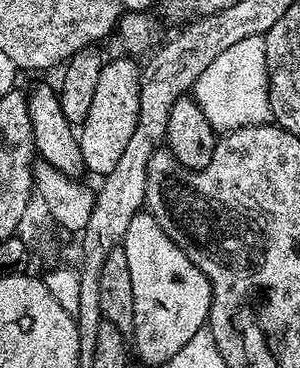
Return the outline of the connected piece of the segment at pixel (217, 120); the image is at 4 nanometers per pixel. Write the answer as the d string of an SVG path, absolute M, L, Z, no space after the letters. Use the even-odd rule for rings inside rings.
M246 36L238 44L226 48L226 52L210 60L206 72L198 76L194 87L198 108L217 132L227 132L262 126L272 118L270 96L268 95L268 69L266 68L266 44L261 36Z

